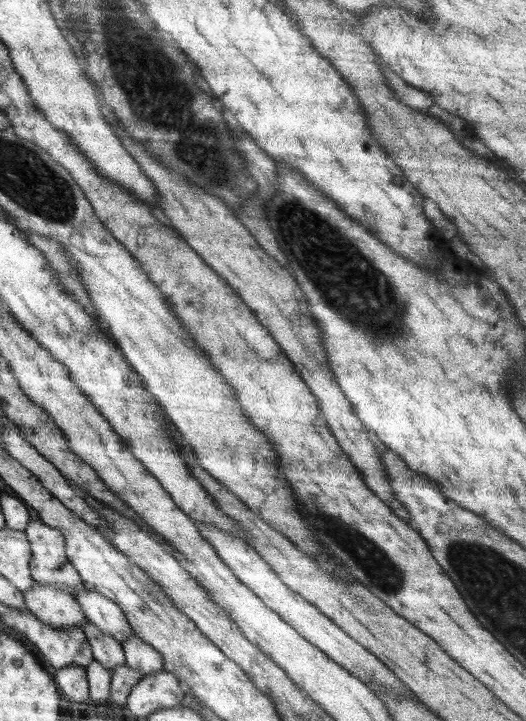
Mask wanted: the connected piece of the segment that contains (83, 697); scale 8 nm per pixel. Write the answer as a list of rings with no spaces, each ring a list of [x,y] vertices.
[[[68,664],[56,673],[56,684],[60,691],[74,704],[82,704],[89,700],[89,682],[84,668],[78,664]]]

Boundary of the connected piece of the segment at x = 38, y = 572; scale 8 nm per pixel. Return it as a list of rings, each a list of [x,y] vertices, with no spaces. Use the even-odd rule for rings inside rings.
[[[31,520],[24,533],[30,541],[32,552],[32,561],[30,561],[31,578],[41,586],[53,587],[76,599],[77,595],[85,590],[85,587],[79,573],[71,564],[70,558],[67,557],[66,537],[63,533],[56,528],[50,528],[48,524],[44,524],[40,520]]]

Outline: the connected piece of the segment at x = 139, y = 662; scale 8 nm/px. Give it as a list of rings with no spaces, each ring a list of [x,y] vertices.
[[[134,632],[121,645],[125,654],[125,665],[138,670],[143,676],[150,676],[164,669],[163,656]]]

